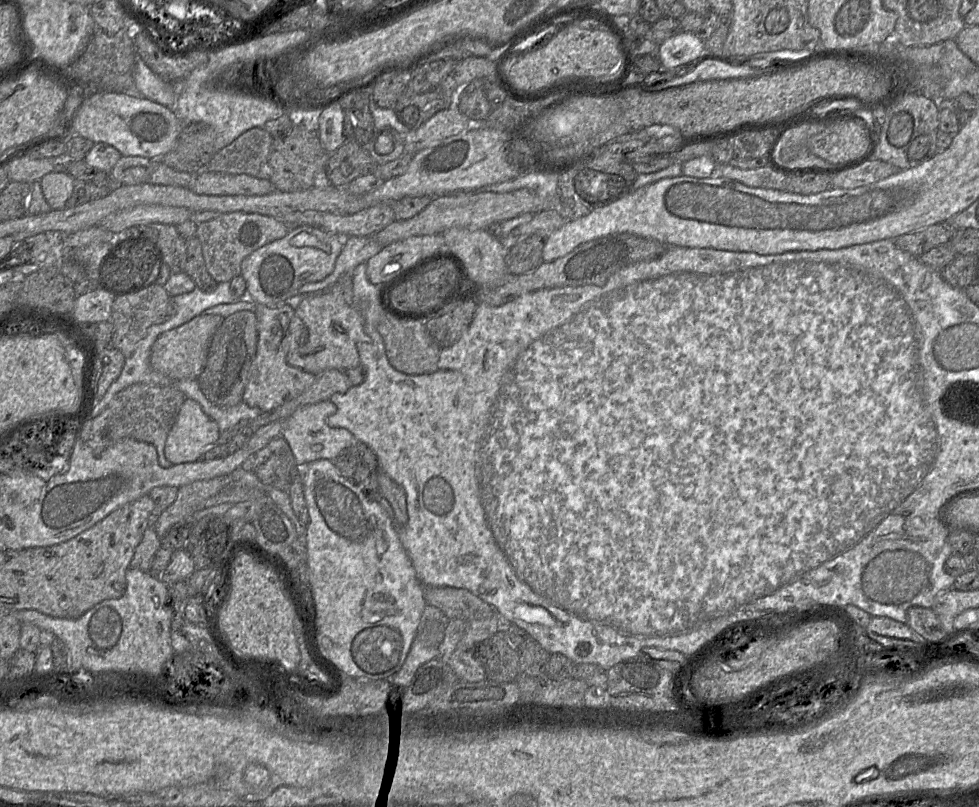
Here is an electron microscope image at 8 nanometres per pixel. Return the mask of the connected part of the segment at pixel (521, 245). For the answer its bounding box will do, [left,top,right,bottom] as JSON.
[505,235,545,275]

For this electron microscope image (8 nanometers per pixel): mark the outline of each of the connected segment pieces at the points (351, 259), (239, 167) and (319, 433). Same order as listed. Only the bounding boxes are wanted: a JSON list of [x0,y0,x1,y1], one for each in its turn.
[[299,236,383,294],[204,128,273,180],[282,400,357,467]]

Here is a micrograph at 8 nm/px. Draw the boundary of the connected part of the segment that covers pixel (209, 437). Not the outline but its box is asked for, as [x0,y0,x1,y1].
[164,398,220,465]

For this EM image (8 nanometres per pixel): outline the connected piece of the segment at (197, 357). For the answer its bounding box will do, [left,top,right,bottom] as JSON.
[151,315,224,380]

